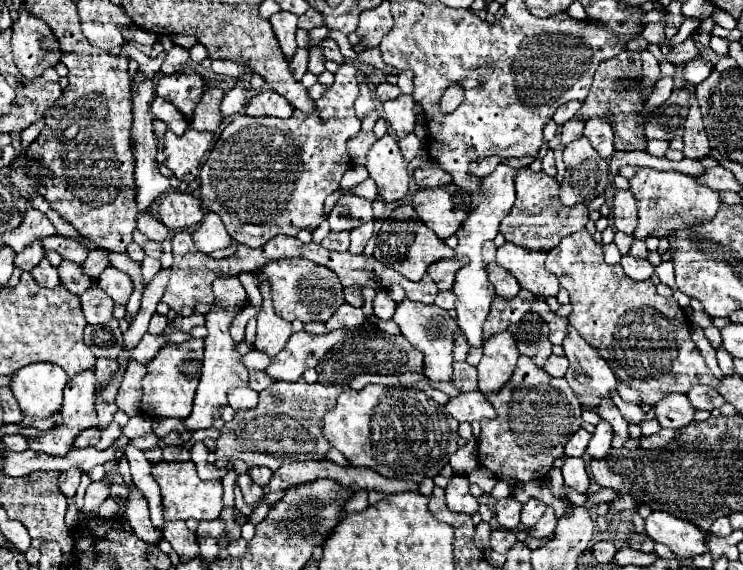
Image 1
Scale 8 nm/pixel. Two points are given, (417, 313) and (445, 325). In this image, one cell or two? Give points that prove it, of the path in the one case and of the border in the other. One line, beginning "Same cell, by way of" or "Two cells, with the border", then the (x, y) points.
Same cell, by way of (430, 323)

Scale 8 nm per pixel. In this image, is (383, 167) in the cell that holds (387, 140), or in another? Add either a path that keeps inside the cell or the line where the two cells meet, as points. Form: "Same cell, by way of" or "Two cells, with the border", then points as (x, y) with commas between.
Same cell, by way of (384, 153)

